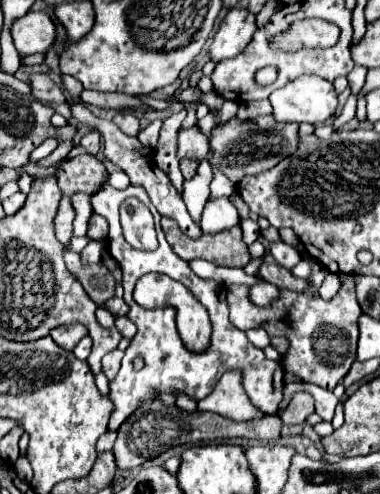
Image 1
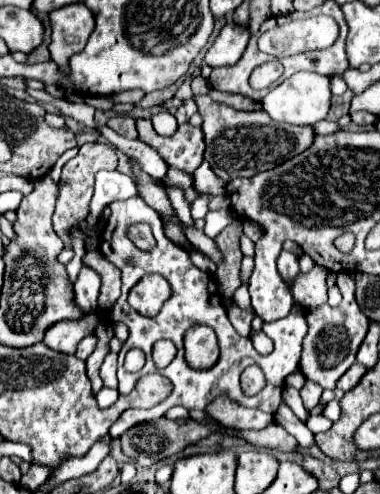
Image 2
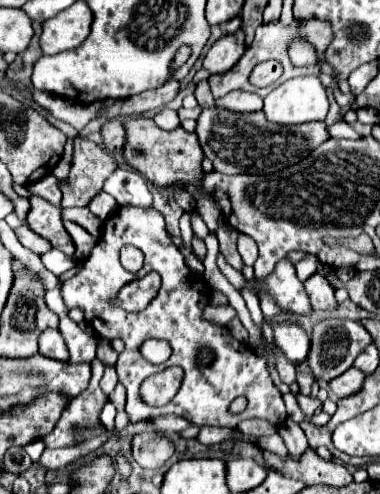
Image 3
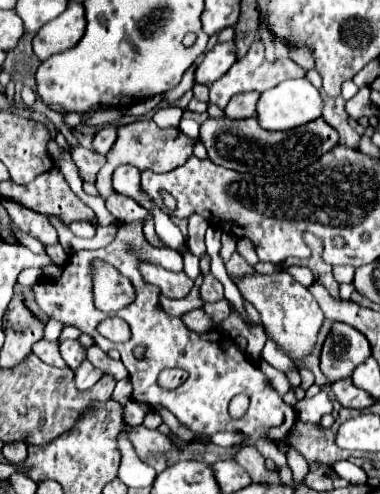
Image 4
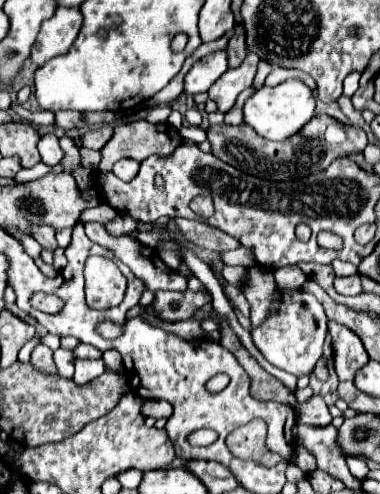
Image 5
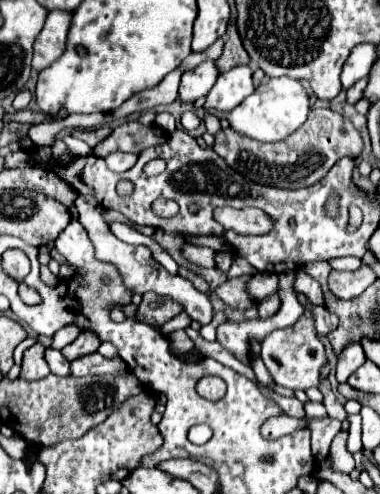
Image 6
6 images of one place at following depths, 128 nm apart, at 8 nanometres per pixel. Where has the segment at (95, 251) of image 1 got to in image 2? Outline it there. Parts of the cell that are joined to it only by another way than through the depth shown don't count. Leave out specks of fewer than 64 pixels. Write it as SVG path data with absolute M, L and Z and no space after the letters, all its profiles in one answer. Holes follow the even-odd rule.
M100 170L96 174L96 190L90 204L88 220L98 222L98 214L114 200L128 200L130 196L138 196L136 180L130 174L122 174L118 170ZM82 268L78 280L74 284L74 302L82 312L94 312L98 308L98 290L100 290L100 276L90 270Z

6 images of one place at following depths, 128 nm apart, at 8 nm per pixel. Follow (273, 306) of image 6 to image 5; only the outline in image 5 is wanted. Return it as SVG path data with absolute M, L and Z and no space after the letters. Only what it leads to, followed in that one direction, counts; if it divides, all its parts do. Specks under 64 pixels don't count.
M254 266L248 270L250 280L242 288L250 304L250 321L253 327L263 323L269 314L272 297L277 289L272 270Z

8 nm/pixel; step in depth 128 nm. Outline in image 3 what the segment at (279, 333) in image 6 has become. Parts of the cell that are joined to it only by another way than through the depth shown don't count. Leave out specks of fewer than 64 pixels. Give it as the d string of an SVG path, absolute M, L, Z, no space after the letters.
M218 254L218 268L238 292L252 290L256 296L260 296L266 290L282 312L298 314L298 316L310 316L312 314L310 298L308 298L302 282L298 280L294 266L286 258L280 260L276 264L274 272L268 274L264 280L254 278L252 282L248 282L242 276L242 272L238 272L230 264L226 264L222 254Z

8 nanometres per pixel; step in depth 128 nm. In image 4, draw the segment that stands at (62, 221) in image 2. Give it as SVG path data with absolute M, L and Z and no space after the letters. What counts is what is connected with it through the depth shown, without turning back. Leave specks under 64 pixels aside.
M74 146L72 148L72 160L78 166L80 178L82 180L88 180L88 182L94 182L96 180L98 170L106 162L106 158L102 154L98 154L94 150L88 150L88 148L82 148L82 146Z

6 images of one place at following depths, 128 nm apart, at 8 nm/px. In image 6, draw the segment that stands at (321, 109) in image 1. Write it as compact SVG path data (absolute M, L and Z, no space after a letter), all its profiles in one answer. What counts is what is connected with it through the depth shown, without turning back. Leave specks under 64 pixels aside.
M282 76L270 78L266 84L258 86L244 102L240 102L232 112L226 114L226 120L236 132L244 136L250 136L260 142L280 142L292 132L296 132L298 126L304 124L308 112L310 112L308 94L302 88L302 84L294 78Z

